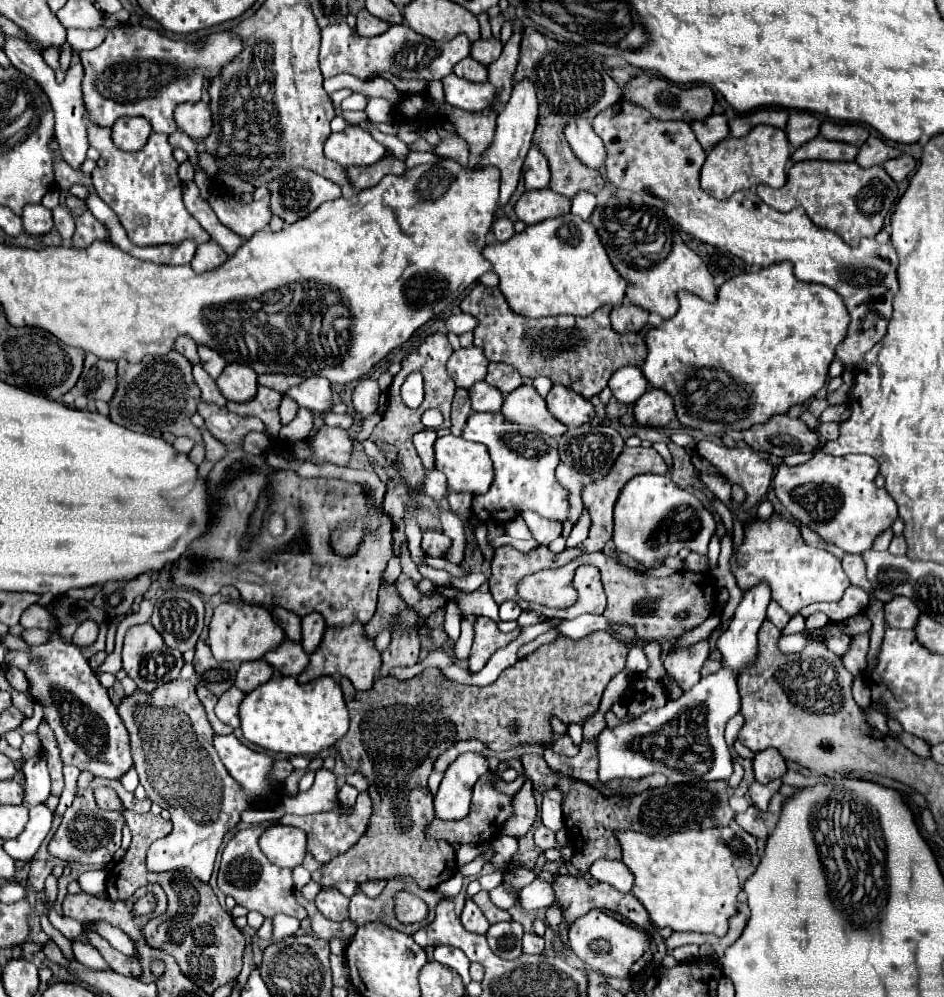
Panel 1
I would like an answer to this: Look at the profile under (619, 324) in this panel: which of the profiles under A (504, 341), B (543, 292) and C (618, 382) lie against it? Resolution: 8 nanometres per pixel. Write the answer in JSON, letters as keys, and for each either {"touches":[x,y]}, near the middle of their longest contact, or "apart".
{"A":{"touches":[614,329]},"B":{"touches":[619,304]},"C":"apart"}

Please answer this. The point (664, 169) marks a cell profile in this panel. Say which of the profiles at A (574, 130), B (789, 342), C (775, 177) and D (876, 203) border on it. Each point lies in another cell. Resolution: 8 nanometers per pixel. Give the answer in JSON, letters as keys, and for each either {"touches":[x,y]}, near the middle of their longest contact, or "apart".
{"A":{"touches":[602,142]},"B":{"touches":[820,284]},"C":{"touches":[711,191]},"D":{"touches":[811,220]}}

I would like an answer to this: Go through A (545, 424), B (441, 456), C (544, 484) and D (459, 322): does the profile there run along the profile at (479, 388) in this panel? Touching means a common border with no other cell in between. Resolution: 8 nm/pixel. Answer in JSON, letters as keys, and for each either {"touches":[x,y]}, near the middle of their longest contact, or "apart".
{"A":{"touches":[502,403]},"B":"apart","C":{"touches":[486,411]},"D":"apart"}

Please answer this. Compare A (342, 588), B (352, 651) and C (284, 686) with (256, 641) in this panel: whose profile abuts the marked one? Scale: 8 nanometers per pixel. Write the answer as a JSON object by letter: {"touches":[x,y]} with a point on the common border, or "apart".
{"A":{"touches":[256,604]},"B":"apart","C":"apart"}

